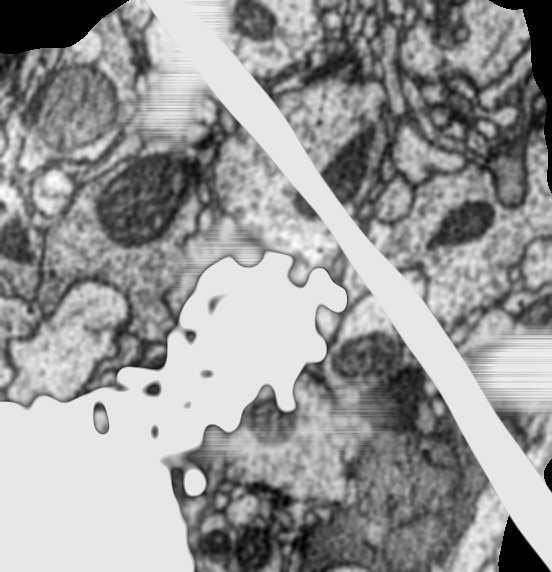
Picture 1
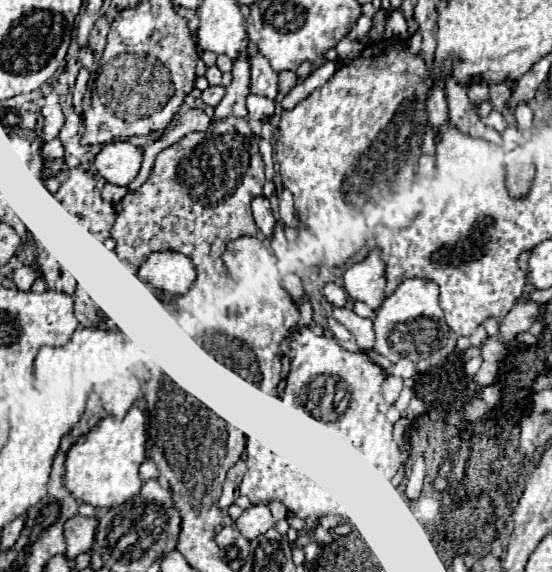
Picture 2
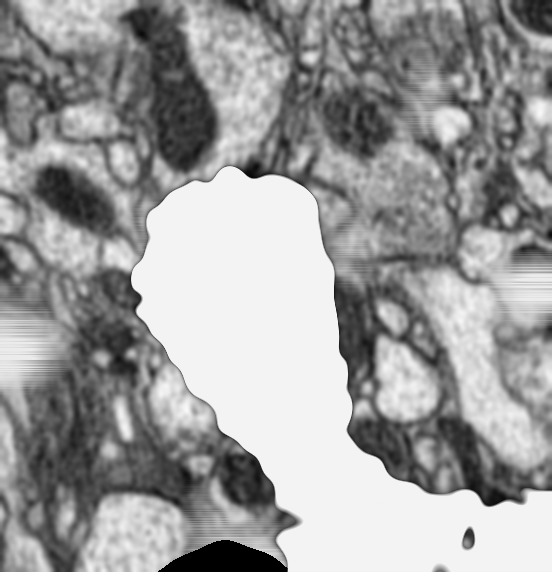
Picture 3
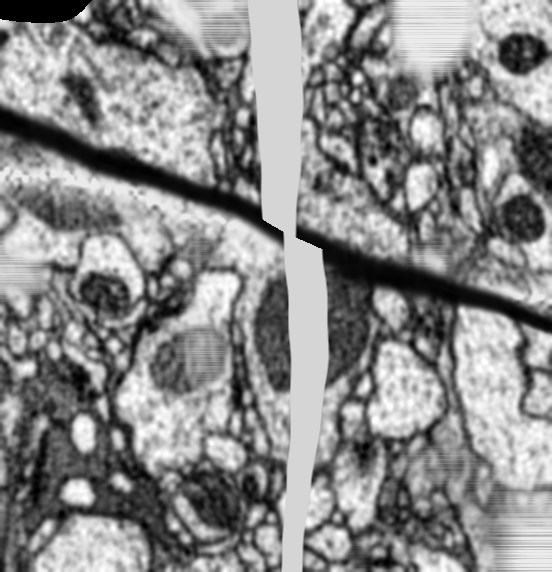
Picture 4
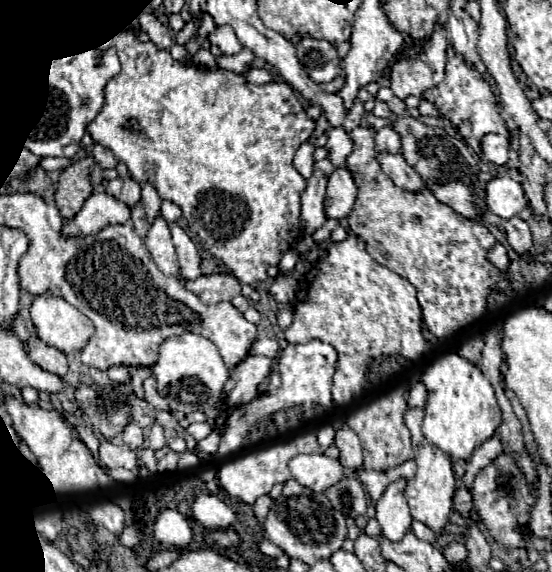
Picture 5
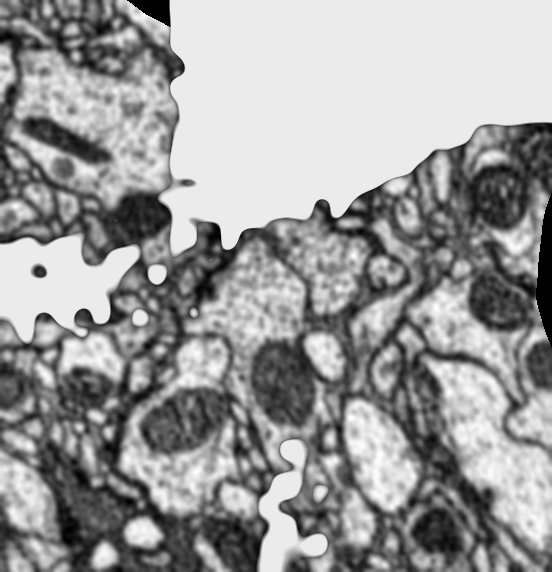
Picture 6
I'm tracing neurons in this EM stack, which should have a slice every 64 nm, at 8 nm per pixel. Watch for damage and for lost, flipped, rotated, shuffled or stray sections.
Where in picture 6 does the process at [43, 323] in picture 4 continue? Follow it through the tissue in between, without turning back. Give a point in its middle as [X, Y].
[35, 429]

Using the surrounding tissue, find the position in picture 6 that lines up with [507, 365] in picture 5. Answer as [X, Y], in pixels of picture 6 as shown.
[419, 407]

